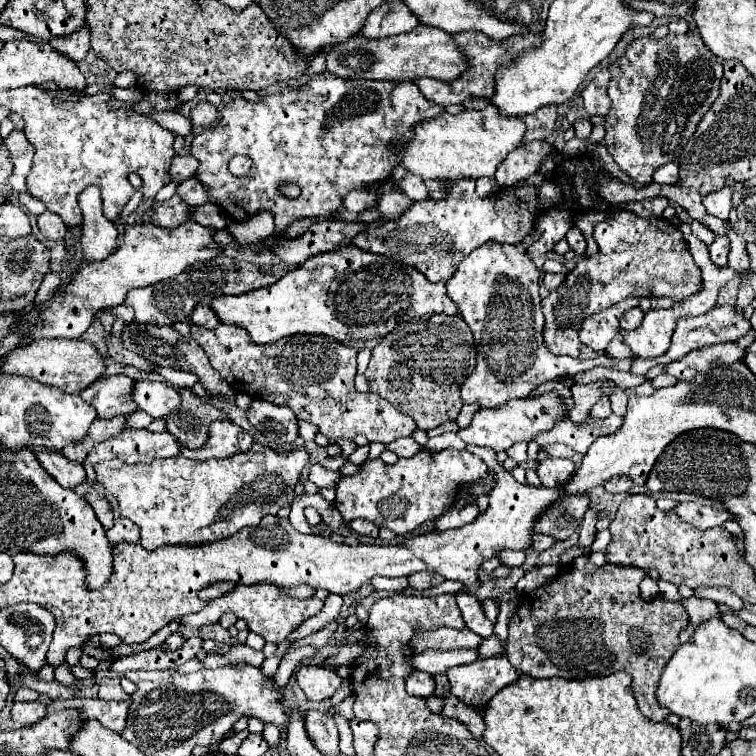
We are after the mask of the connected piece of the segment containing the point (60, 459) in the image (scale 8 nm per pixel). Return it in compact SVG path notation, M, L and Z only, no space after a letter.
M40 452L40 454L36 454L36 458L46 468L46 472L50 476L54 476L54 480L64 488L74 490L78 484L82 484L86 480L84 466L80 462L68 460L66 456L62 456L58 452Z

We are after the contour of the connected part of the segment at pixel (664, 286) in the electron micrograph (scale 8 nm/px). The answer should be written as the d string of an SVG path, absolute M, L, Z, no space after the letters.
M622 210L620 214L612 216L610 220L598 222L594 226L594 240L600 246L600 252L592 258L580 260L576 268L566 276L564 284L556 290L552 290L542 300L542 312L546 318L544 324L544 344L554 356L568 354L572 358L580 356L580 348L584 346L580 342L580 326L586 318L610 308L612 304L620 302L628 296L670 296L674 302L680 302L688 298L690 294L698 292L702 286L700 268L696 266L692 254L688 252L688 246L684 246L682 232L670 224L664 218L638 218L634 212Z

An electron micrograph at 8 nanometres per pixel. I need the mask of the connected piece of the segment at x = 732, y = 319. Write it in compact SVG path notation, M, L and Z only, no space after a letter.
M716 306L708 314L702 314L702 316L696 316L696 318L682 318L682 320L678 320L678 326L674 330L672 344L670 344L668 352L653 359L636 358L630 372L636 375L644 375L650 368L657 365L664 365L666 362L674 362L674 360L684 358L690 350L710 346L710 344L720 344L720 342L734 342L740 336L744 336L748 330L750 330L750 322L744 320L742 312L734 312L732 306Z

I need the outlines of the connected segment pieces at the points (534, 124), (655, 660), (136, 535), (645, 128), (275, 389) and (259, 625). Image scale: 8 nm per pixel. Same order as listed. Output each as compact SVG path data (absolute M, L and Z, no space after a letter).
M542 106L532 114L526 114L522 120L526 124L526 134L522 142L534 142L534 140L546 140L554 132L556 122L556 108L558 106Z
M578 556L568 572L520 598L522 602L508 624L506 652L512 666L532 678L592 678L626 672L632 676L632 690L640 712L654 722L666 720L668 712L658 706L654 690L658 686L662 668L670 660L672 652L680 646L678 634L688 624L688 614L680 602L670 602L664 596L642 600L638 584L644 580L644 576L646 572L642 568L610 564L594 566L588 556Z
M118 518L118 520L114 522L114 526L108 530L106 536L108 536L108 542L110 542L112 546L116 546L116 544L120 544L120 542L140 544L140 528L138 528L134 522L126 520L126 518Z
M668 34L656 40L652 52L652 36L644 36L630 44L624 58L616 62L608 96L612 108L606 114L606 148L614 162L636 182L652 182L658 166L676 160L690 136L696 132L702 116L710 110L720 94L724 68L710 54L698 34Z
M192 324L190 332L206 352L212 368L222 374L222 380L234 386L236 392L288 406L298 420L318 426L328 440L354 440L358 434L364 434L370 442L390 444L416 430L414 422L398 412L388 400L374 392L362 394L354 388L358 350L350 344L314 336L294 336L274 344L254 344L250 334L236 324L222 324L214 330Z
M238 584L234 592L216 598L214 602L208 602L204 606L204 610L196 612L196 614L186 614L182 616L182 624L188 624L192 628L200 628L204 624L212 624L218 622L218 618L226 612L236 614L238 618L248 622L248 628L260 636L264 636L266 642L282 642L286 640L286 636L306 618L314 616L316 612L320 612L322 608L322 600L316 598L306 598L306 600L294 600L290 596L280 594L278 586L270 586L270 584L262 584L262 586L242 586Z

